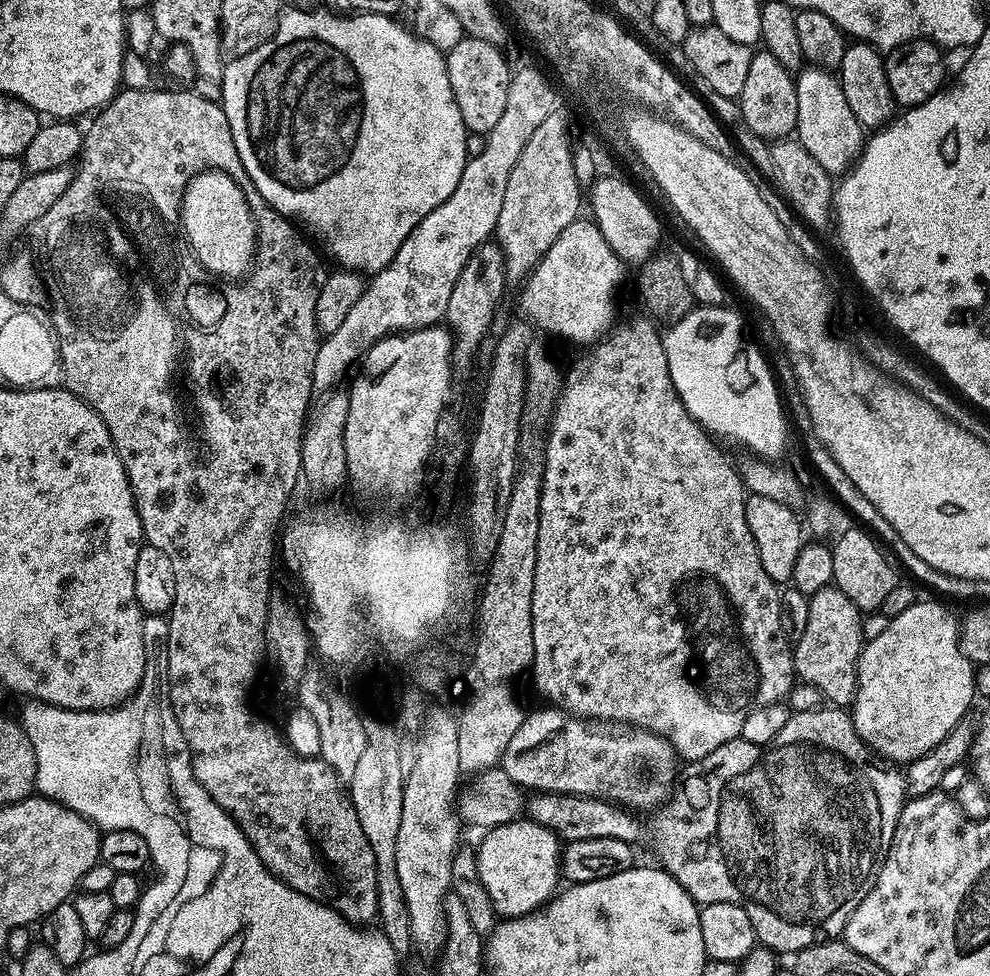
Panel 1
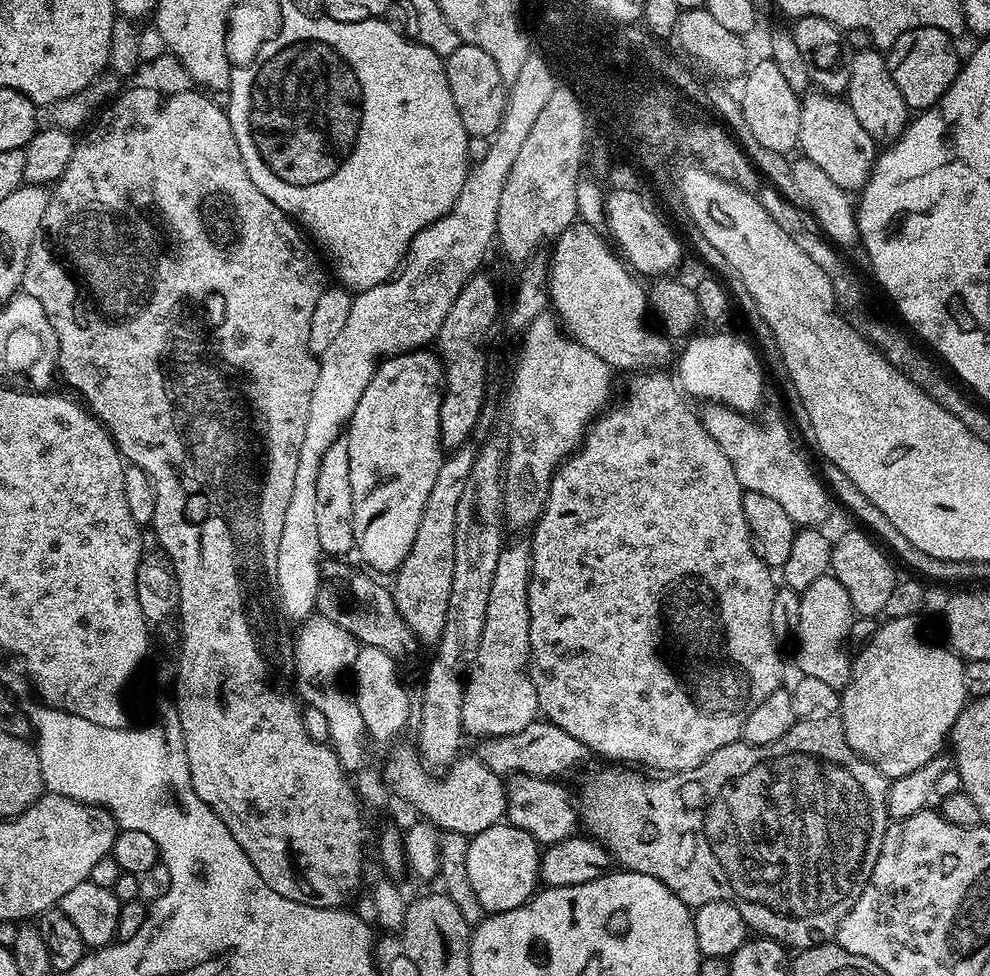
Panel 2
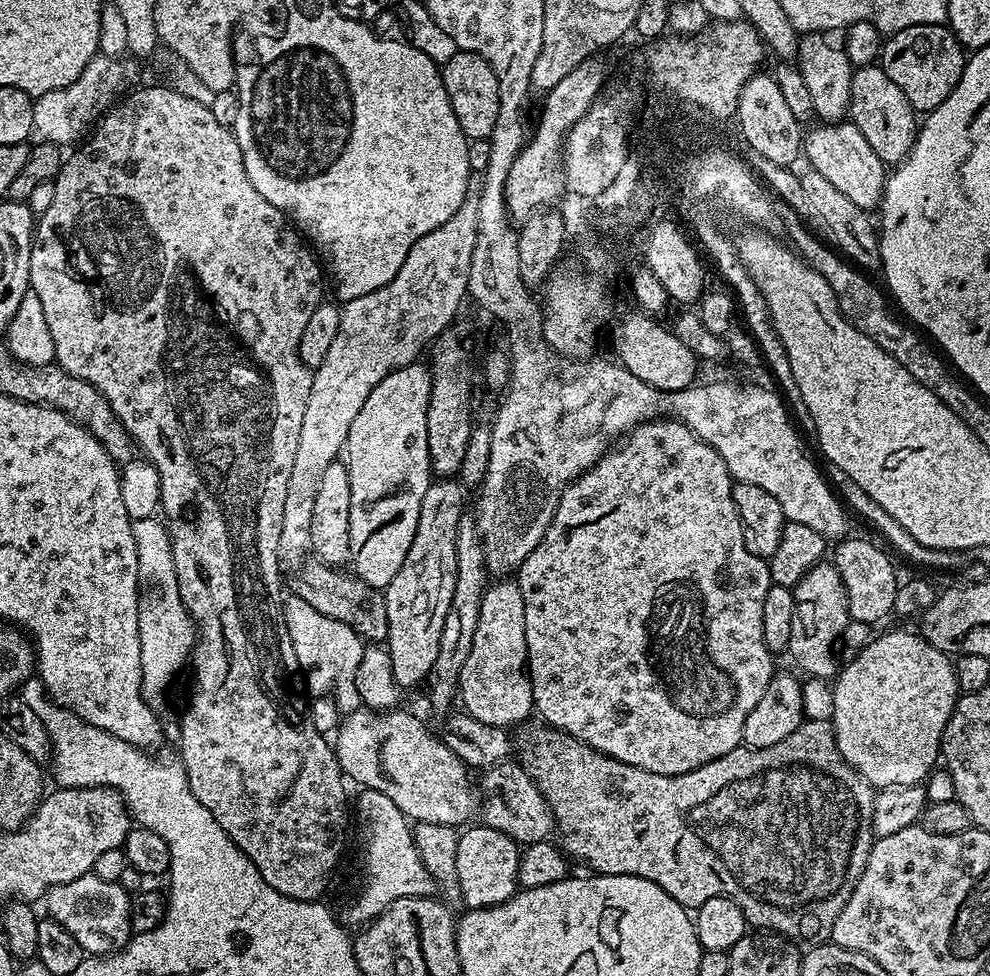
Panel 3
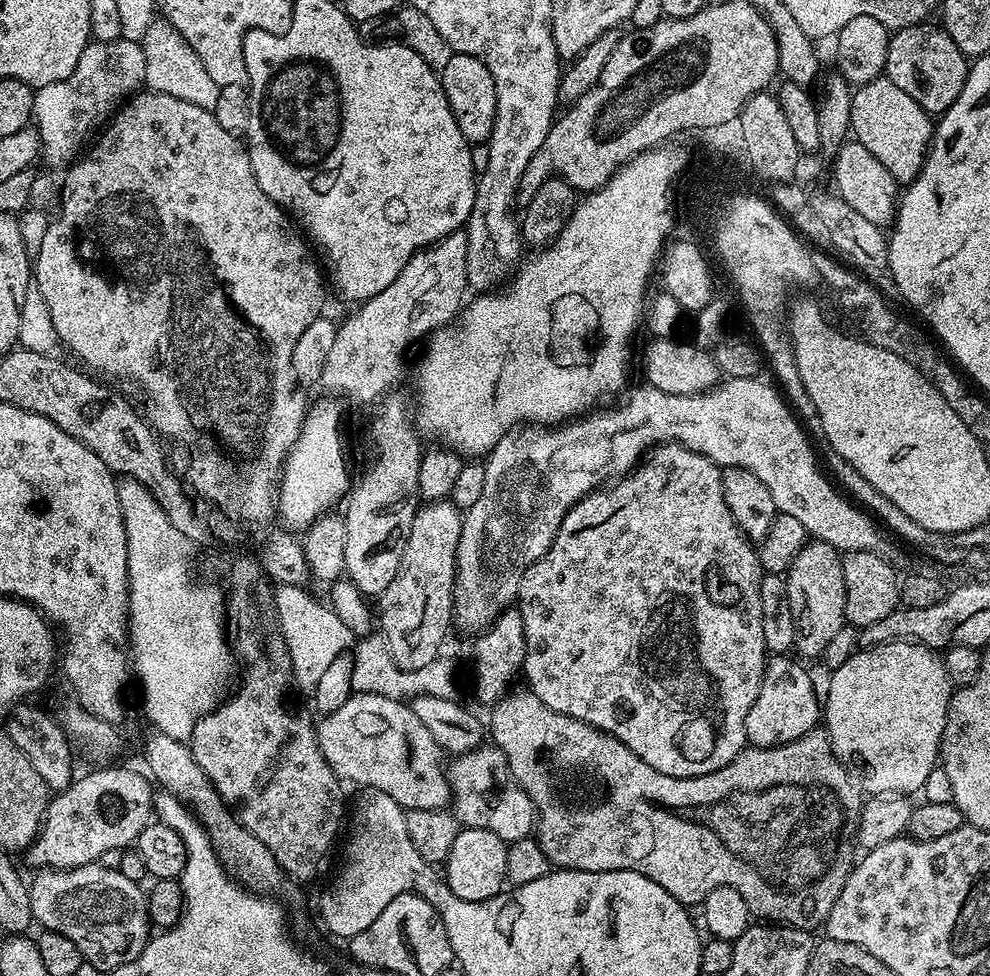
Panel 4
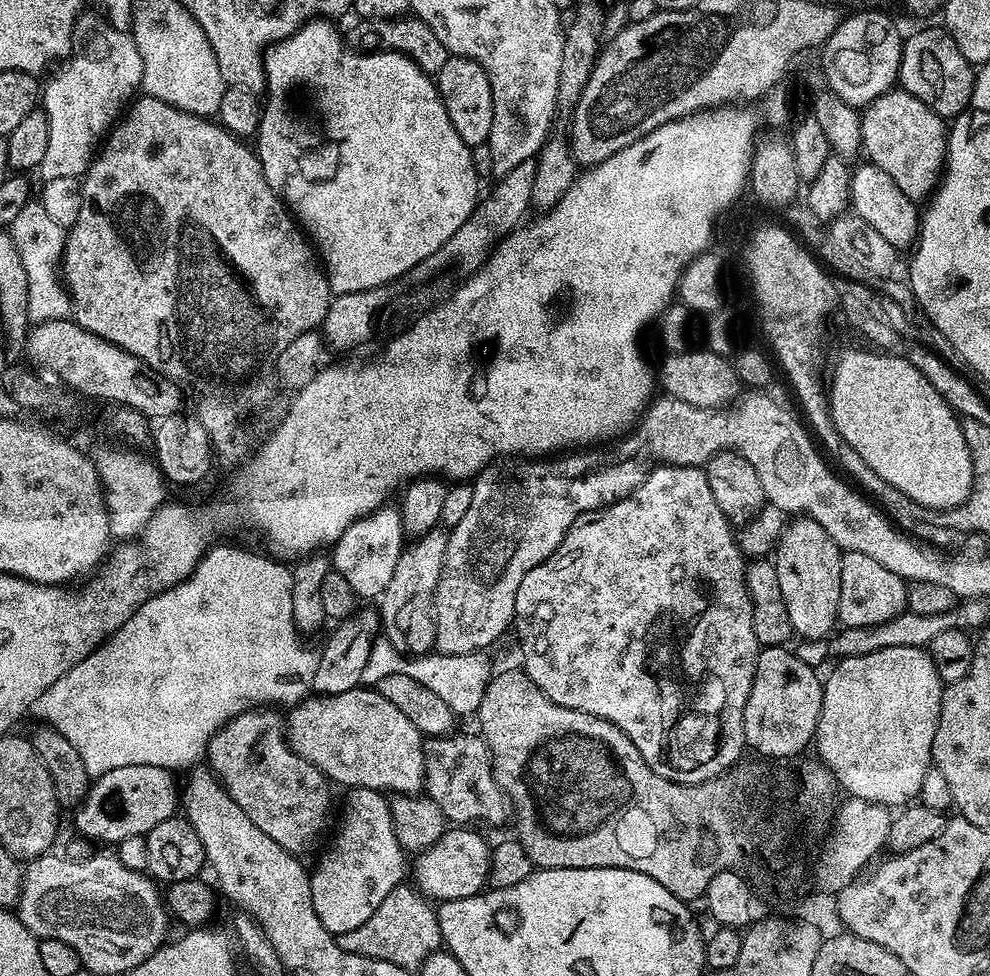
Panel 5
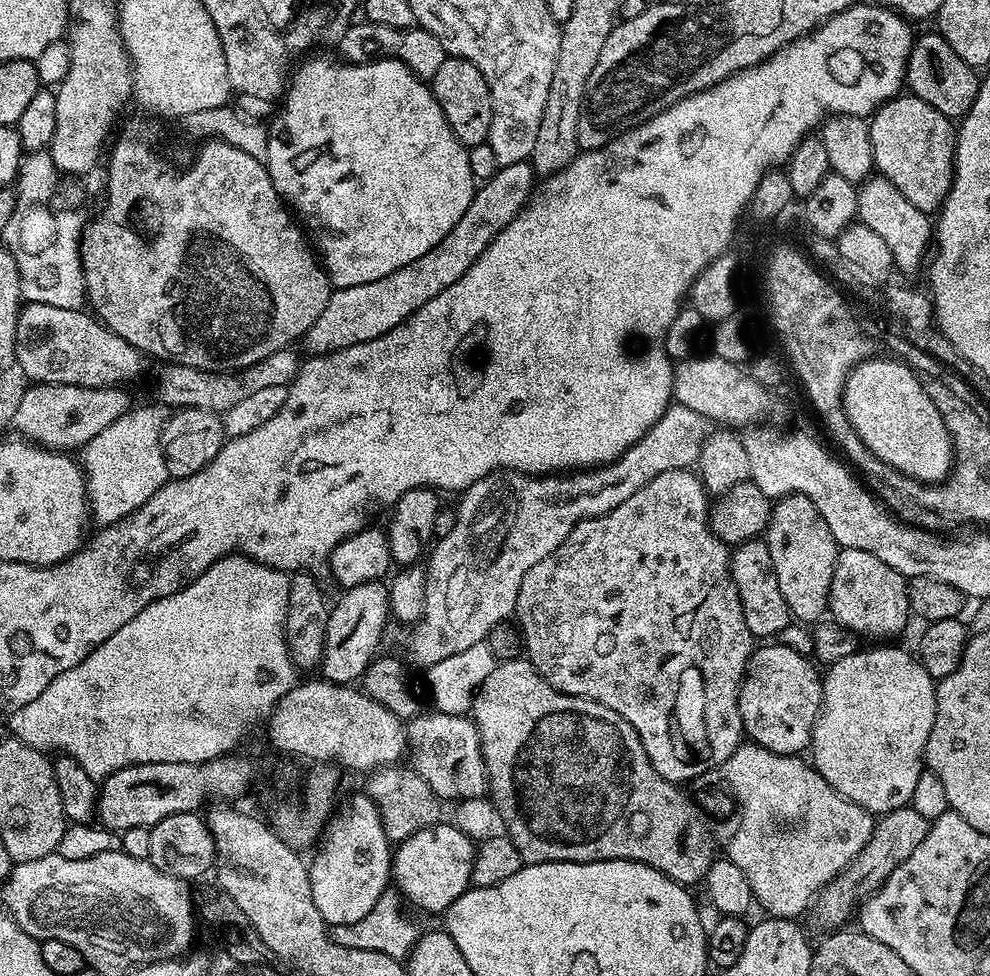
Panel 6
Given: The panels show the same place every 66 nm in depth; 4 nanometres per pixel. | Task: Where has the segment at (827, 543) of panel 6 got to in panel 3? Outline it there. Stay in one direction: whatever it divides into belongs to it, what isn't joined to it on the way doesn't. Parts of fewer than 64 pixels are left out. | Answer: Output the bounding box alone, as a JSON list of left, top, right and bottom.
[788,563,850,677]

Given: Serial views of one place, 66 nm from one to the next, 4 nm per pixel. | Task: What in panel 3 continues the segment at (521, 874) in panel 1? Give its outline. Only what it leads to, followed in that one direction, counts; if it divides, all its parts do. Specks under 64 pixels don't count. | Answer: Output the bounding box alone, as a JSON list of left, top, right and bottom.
[458,826,521,908]

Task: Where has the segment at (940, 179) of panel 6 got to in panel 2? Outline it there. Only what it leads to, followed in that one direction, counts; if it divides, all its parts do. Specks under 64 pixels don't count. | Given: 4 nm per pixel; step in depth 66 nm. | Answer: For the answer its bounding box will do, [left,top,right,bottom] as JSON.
[846,50,910,141]

